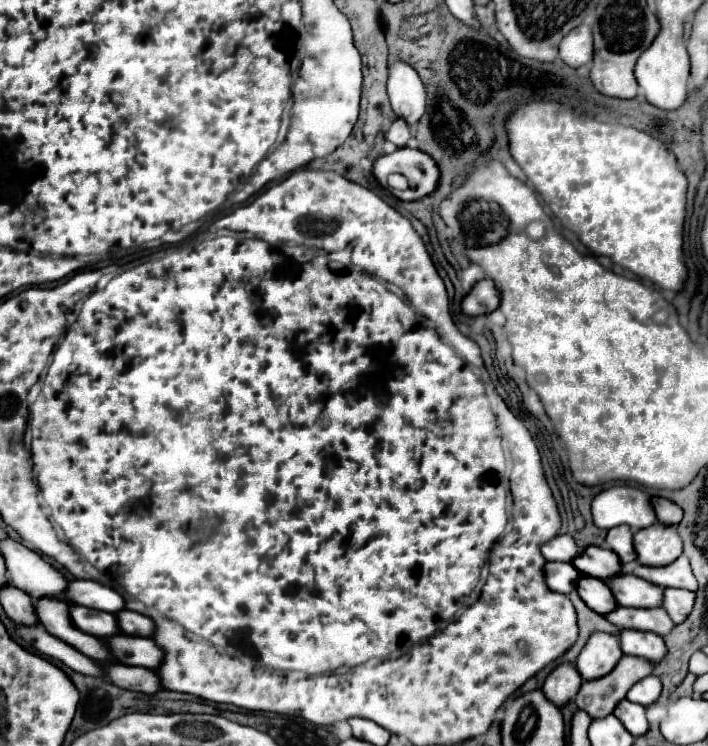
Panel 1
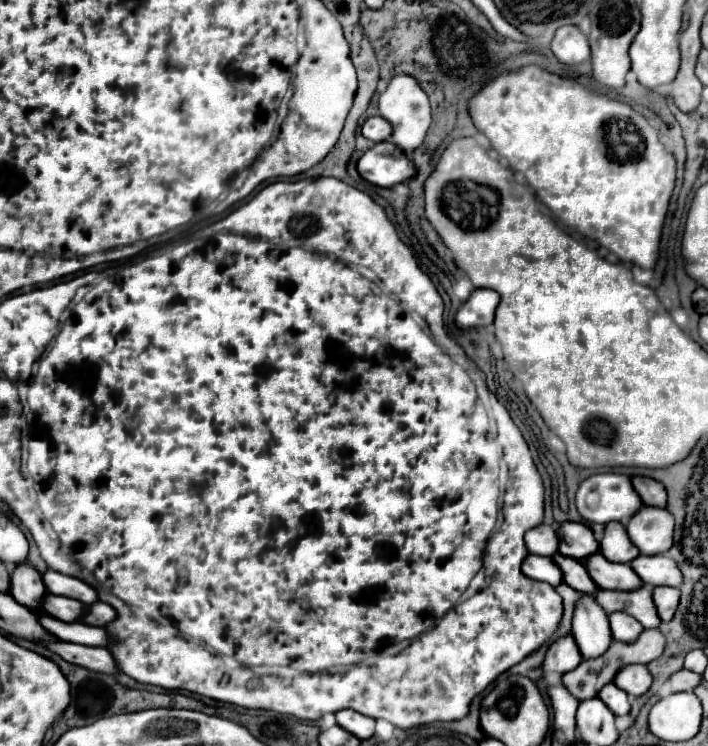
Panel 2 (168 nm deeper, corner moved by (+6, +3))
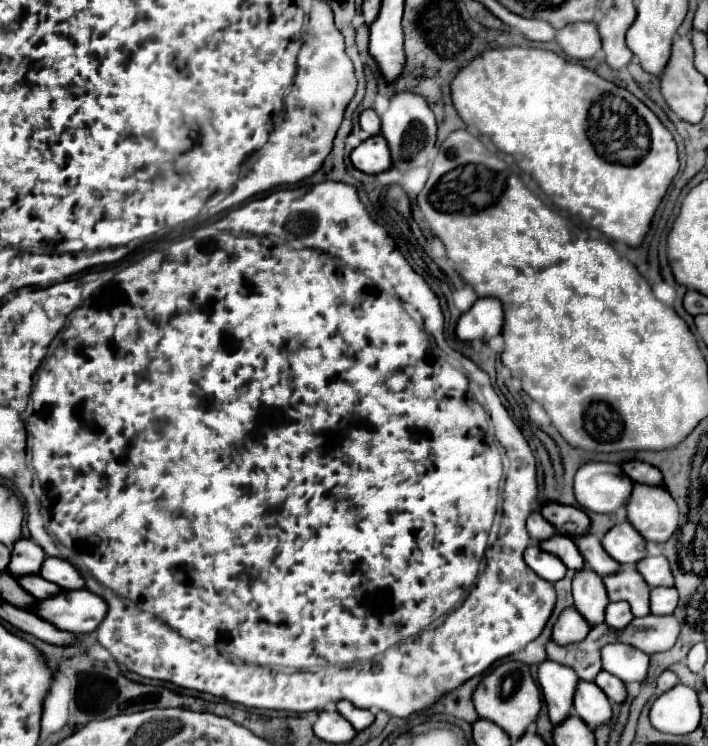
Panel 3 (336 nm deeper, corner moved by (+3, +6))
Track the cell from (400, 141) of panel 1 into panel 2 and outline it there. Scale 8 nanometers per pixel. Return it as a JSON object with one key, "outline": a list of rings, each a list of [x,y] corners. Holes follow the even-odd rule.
{"outline":[[[370,117],[366,119],[366,123],[362,125],[362,135],[374,143],[380,143],[380,141],[386,141],[390,137],[390,129],[392,125],[382,119],[382,117]]]}

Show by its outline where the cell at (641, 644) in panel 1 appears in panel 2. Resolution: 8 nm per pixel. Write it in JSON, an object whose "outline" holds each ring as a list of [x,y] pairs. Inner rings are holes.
{"outline":[[[616,611],[610,615],[610,629],[612,629],[612,637],[616,641],[634,641],[640,633],[642,633],[642,625],[630,617],[628,613],[622,613],[622,611]]]}

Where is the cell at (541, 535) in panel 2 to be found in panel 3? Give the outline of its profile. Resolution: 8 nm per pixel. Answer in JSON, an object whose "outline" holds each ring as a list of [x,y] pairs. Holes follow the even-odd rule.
{"outline":[[[535,510],[535,512],[527,518],[527,532],[529,532],[533,544],[541,544],[545,538],[553,538],[553,534],[555,534],[553,526],[541,516],[539,510]]]}

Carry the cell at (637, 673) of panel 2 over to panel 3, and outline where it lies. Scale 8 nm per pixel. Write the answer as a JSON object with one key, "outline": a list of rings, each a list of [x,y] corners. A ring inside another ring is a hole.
{"outline":[[[607,644],[601,650],[603,668],[623,680],[629,682],[643,682],[647,678],[649,668],[649,656],[641,650],[635,650],[627,644]]]}

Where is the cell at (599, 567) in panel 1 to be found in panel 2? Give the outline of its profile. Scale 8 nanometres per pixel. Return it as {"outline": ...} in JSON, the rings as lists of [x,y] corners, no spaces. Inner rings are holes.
{"outline":[[[564,521],[558,529],[560,533],[560,553],[574,559],[586,559],[588,555],[598,551],[598,541],[594,539],[592,531],[584,523]]]}

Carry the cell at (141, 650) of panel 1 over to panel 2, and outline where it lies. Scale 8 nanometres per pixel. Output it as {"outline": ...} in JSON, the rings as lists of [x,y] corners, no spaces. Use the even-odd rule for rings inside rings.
{"outline":[[[36,611],[36,615],[38,615],[38,621],[42,623],[42,627],[48,633],[52,633],[54,637],[62,639],[62,641],[80,643],[80,645],[92,645],[92,647],[106,647],[106,643],[108,643],[106,629],[102,629],[102,627],[58,621],[56,617],[50,617],[44,611]]]}

